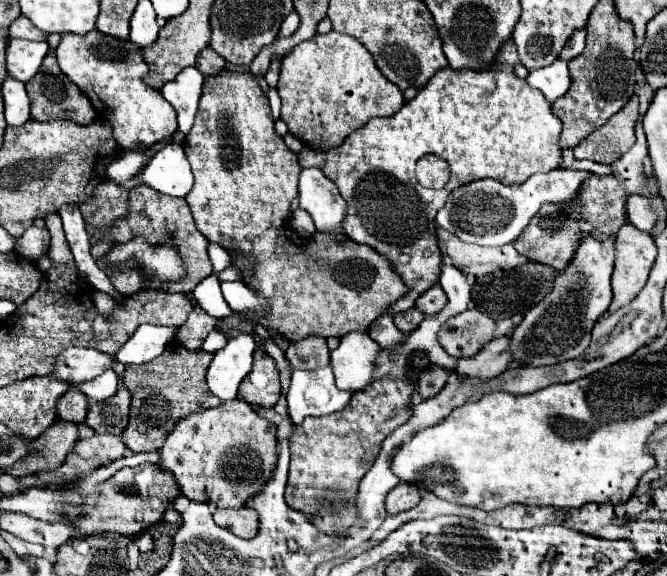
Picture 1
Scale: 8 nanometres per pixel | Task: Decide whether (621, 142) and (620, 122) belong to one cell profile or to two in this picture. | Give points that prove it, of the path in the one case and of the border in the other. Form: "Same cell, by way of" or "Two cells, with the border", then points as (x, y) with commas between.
Same cell, by way of (618, 132)

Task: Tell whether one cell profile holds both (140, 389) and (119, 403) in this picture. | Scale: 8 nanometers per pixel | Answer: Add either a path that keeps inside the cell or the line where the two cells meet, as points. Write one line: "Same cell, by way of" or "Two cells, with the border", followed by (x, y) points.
Two cells, with the border (121, 437), (123, 431), (127, 428), (129, 422), (130, 404), (132, 401), (129, 391), (127, 391), (127, 389), (124, 388)

